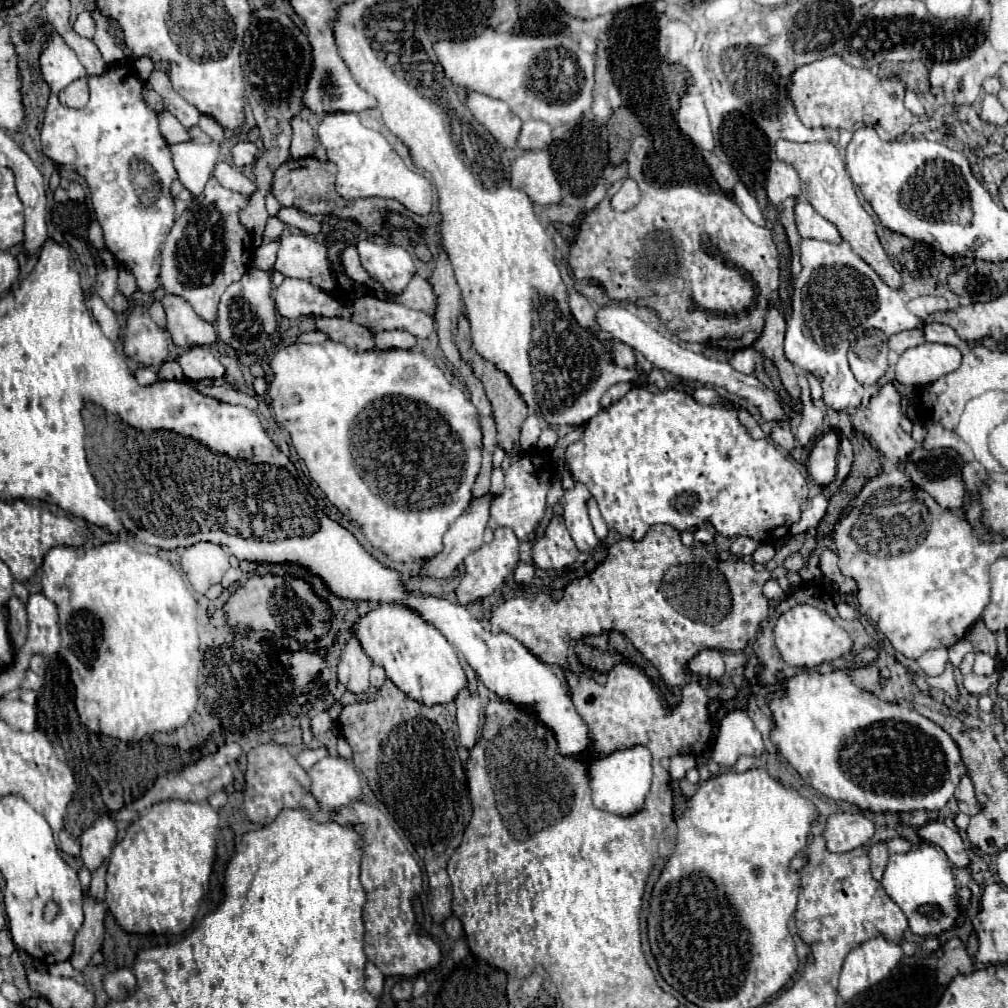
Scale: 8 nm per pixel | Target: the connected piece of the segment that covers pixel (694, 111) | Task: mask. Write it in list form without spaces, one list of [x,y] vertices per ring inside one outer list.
[[[687,91],[681,97],[681,107],[677,113],[679,129],[693,139],[695,145],[713,151],[713,135],[709,127],[707,109],[703,105],[703,97],[697,91]]]

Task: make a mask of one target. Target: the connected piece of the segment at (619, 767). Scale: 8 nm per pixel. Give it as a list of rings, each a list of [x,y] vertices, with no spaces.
[[[635,745],[631,749],[625,749],[623,753],[615,751],[611,755],[599,757],[599,759],[587,759],[587,775],[589,775],[589,787],[593,793],[593,805],[597,809],[621,815],[621,817],[631,817],[643,809],[645,795],[649,793],[651,787],[651,753],[643,745]]]

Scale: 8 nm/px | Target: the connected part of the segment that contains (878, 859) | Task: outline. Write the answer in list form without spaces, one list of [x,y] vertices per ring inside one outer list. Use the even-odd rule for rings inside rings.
[[[883,841],[873,843],[869,847],[869,859],[871,859],[871,873],[873,873],[873,877],[881,879],[881,875],[885,871],[885,865],[887,865],[887,859],[889,859],[887,843],[883,843]]]

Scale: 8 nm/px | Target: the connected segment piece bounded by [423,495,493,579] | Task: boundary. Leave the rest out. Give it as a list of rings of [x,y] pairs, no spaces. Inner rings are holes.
[[[491,495],[475,499],[467,511],[449,527],[443,551],[427,561],[423,575],[445,579],[459,567],[459,563],[463,563],[467,553],[477,551],[483,545],[483,531],[487,527],[491,499]]]

